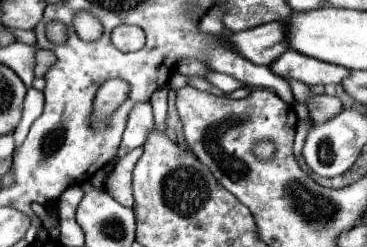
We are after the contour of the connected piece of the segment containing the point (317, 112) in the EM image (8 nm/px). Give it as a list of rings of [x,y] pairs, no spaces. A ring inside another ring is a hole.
[[[318,95],[312,103],[312,113],[310,117],[316,123],[324,123],[330,121],[332,115],[338,115],[342,111],[342,103],[338,97],[330,97],[330,95]]]

